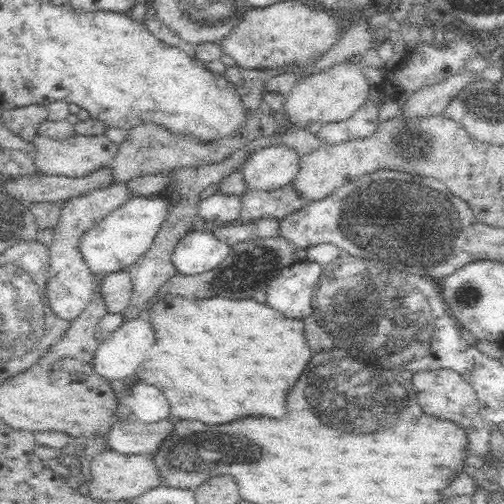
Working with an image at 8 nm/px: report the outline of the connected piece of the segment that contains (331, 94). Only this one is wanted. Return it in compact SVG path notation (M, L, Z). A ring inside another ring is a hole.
M344 62L329 69L313 73L311 77L298 79L290 95L284 101L282 114L292 128L309 129L326 123L338 123L354 116L368 100L372 87L363 72L363 64Z

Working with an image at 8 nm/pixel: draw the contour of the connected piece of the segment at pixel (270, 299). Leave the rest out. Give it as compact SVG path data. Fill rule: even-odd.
M306 260L282 268L281 273L265 286L264 303L288 318L310 318L311 298L321 272L317 262Z

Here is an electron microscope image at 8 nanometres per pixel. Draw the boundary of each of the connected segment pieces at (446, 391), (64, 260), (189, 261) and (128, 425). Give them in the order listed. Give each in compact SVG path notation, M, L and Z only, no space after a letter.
M444 368L444 370L414 371L411 385L417 403L426 414L447 418L463 426L467 432L469 452L476 457L480 456L485 460L490 459L489 440L492 424L482 418L479 410L479 397L470 383L455 370Z
M114 183L106 188L96 189L65 201L60 208L58 224L54 226L49 241L49 275L47 291L51 309L56 316L72 321L86 308L95 290L95 278L86 264L79 245L82 236L88 234L99 222L118 206L130 199L126 183Z
M211 229L192 230L176 243L170 261L180 274L200 274L216 268L228 256L230 248L216 238Z
M129 417L112 427L107 446L120 454L153 456L172 434L174 427L173 419L144 424Z

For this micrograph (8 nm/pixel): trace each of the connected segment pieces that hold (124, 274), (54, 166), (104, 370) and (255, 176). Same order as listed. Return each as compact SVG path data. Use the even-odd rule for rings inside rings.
M128 270L106 273L101 282L101 292L107 311L122 312L132 298L133 282Z
M104 134L70 136L64 141L51 140L38 135L34 138L33 147L35 153L31 156L39 173L68 177L84 177L100 168L108 167L110 162L116 158L116 154L120 152L119 144L110 141Z
M139 315L130 320L123 320L112 334L101 341L96 348L93 365L96 374L108 381L132 382L135 372L144 360L146 352L156 342L156 333L149 321L149 315Z
M278 144L252 152L240 170L248 189L272 191L293 182L300 162L296 151Z

